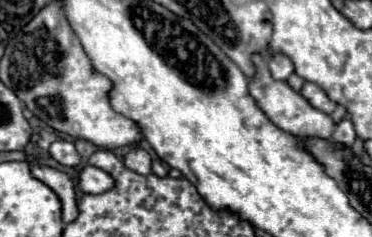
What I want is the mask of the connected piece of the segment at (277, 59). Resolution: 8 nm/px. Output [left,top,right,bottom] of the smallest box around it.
[267,53,293,81]

